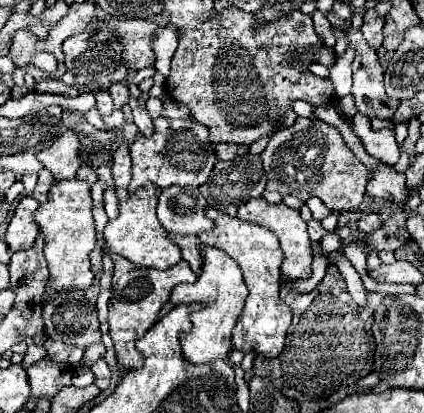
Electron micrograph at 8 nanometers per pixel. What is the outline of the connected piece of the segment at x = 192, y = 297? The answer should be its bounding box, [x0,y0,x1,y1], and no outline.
[170,244,248,364]

